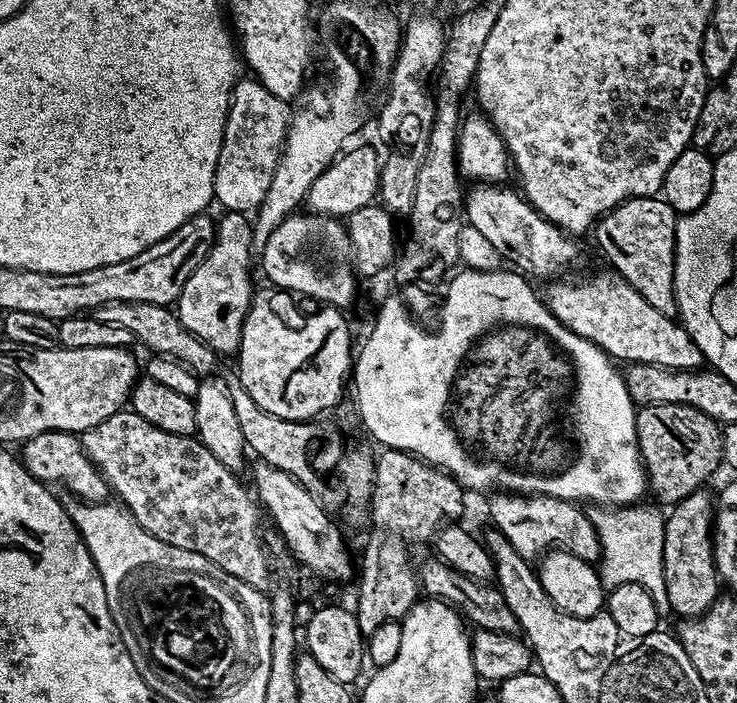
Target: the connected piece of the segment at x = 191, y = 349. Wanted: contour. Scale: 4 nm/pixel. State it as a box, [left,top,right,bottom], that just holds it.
[94,302,217,374]

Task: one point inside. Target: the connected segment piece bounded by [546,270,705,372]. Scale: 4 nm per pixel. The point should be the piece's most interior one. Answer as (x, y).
(607, 311)

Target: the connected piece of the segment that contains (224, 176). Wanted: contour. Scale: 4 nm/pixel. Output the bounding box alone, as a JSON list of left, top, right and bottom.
[214,79,290,214]

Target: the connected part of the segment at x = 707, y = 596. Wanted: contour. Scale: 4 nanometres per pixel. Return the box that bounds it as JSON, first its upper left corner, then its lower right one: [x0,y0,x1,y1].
[664,490,718,618]

